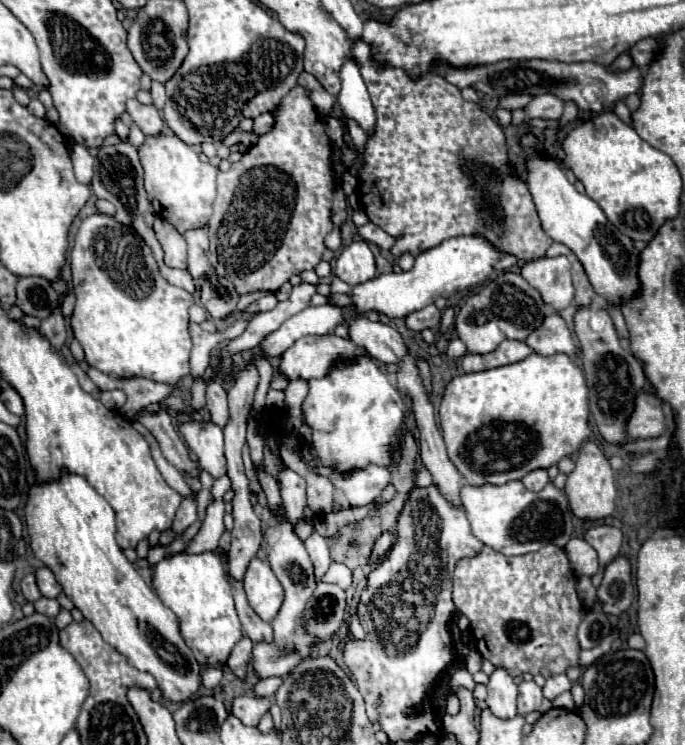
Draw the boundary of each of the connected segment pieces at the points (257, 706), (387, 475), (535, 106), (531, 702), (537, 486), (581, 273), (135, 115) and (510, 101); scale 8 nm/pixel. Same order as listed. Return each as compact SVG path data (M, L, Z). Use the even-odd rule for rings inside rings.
M239 696L233 702L231 714L237 716L247 726L257 726L259 720L269 712L271 698L257 698L257 696Z
M319 466L315 472L331 478L331 482L343 490L351 506L375 504L377 498L381 496L381 490L391 484L391 472L379 466L367 466L365 470L347 472L347 474Z
M543 94L543 96L535 96L527 106L525 112L529 118L543 118L543 120L559 120L563 114L563 106L565 102L559 100L553 94Z
M521 682L519 684L519 698L517 698L517 710L521 716L539 710L543 700L541 688L535 682Z
M533 470L521 482L531 492L539 492L541 488L545 488L545 484L549 484L549 476L547 476L547 470Z
M579 260L573 262L571 272L573 272L573 286L575 286L575 304L577 306L589 306L595 298L595 292L591 290L591 284L589 284L585 270L583 270Z
M137 100L127 102L127 112L145 136L159 136L163 132L163 116L155 106L143 106Z
M513 94L513 96L503 96L501 100L499 100L499 108L505 108L505 110L517 110L517 108L523 108L527 102L529 102L531 98L529 96L517 96L517 94Z

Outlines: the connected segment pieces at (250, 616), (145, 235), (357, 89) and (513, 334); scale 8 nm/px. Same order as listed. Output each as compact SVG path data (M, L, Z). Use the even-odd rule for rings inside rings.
M227 574L227 580L231 584L231 590L233 590L233 596L235 596L235 608L237 608L237 614L239 614L239 620L241 620L241 626L245 630L245 634L253 640L253 642L271 642L273 640L273 628L271 624L263 622L255 612L253 608L249 606L247 602L247 596L243 592L243 582L239 580L233 580L229 574Z
M129 142L99 148L99 152L95 156L95 176L93 176L93 182L91 182L91 190L95 192L97 198L105 198L115 206L115 210L117 210L115 220L117 222L121 222L125 226L131 226L145 240L145 244L149 244L149 248L151 248L151 252L153 252L153 256L157 260L161 276L167 282L171 282L173 286L185 288L191 296L195 296L197 294L197 284L191 278L191 274L187 274L187 270L169 268L163 262L163 250L161 250L161 244L159 244L159 240L155 238L155 232L153 232L155 212L153 212L153 206L149 204L149 198L147 198L145 188L143 188L143 166L139 162L137 150Z
M347 60L341 66L339 76L341 76L341 92L337 94L337 104L341 106L347 118L355 120L365 130L365 134L373 134L377 118L367 86L359 72L359 64L355 60Z
M507 272L489 282L479 294L467 298L455 316L455 330L473 354L493 352L505 338L525 340L537 326L541 326L547 314L541 294L527 284L517 272Z

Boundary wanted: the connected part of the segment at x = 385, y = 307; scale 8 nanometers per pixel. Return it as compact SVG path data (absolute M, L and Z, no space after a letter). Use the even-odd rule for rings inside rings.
M455 236L441 242L435 248L421 252L413 268L407 272L381 274L373 280L357 284L353 288L351 298L359 312L377 310L387 314L389 318L403 318L415 310L433 304L439 296L451 298L457 292L481 284L485 278L493 274L495 262L499 262L503 256L505 254L495 244L489 244L489 240L485 240L483 236Z

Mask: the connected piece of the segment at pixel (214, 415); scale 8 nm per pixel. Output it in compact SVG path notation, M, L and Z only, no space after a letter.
M207 382L207 410L211 414L211 422L219 428L225 428L225 424L229 422L229 408L223 382Z

